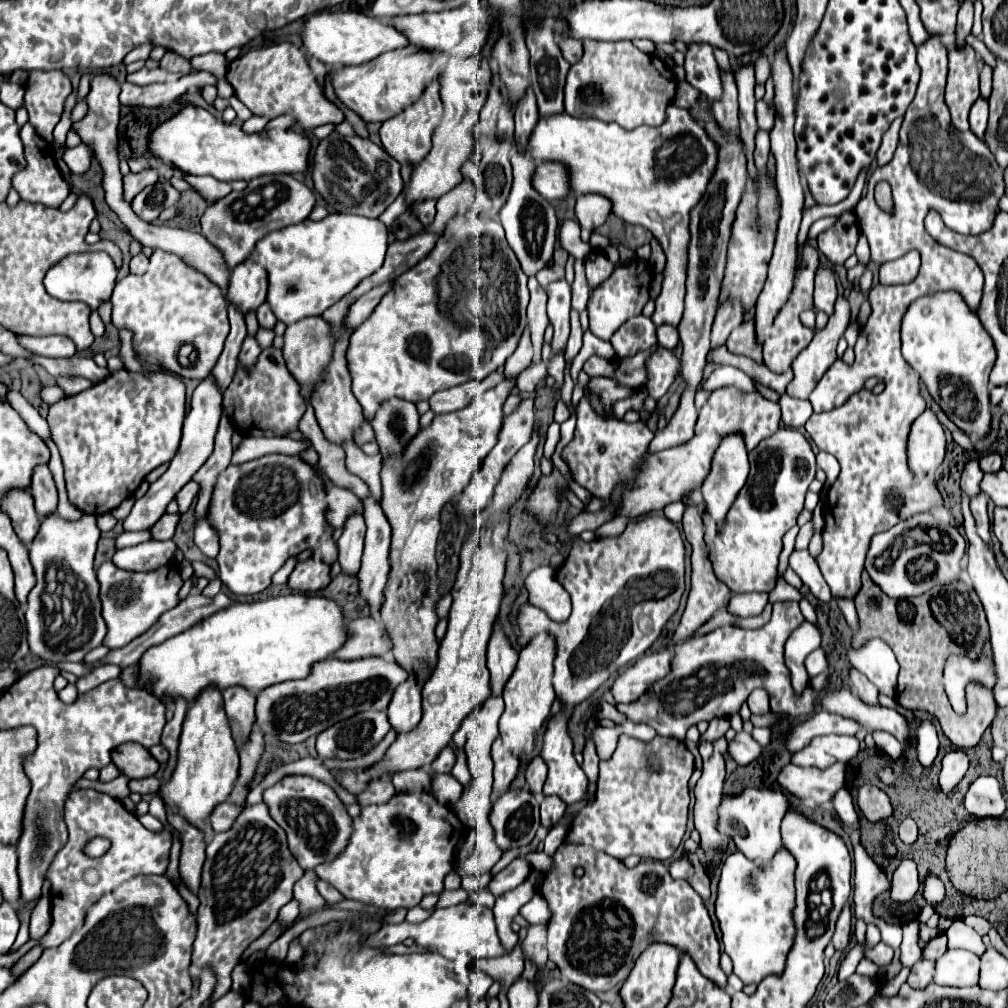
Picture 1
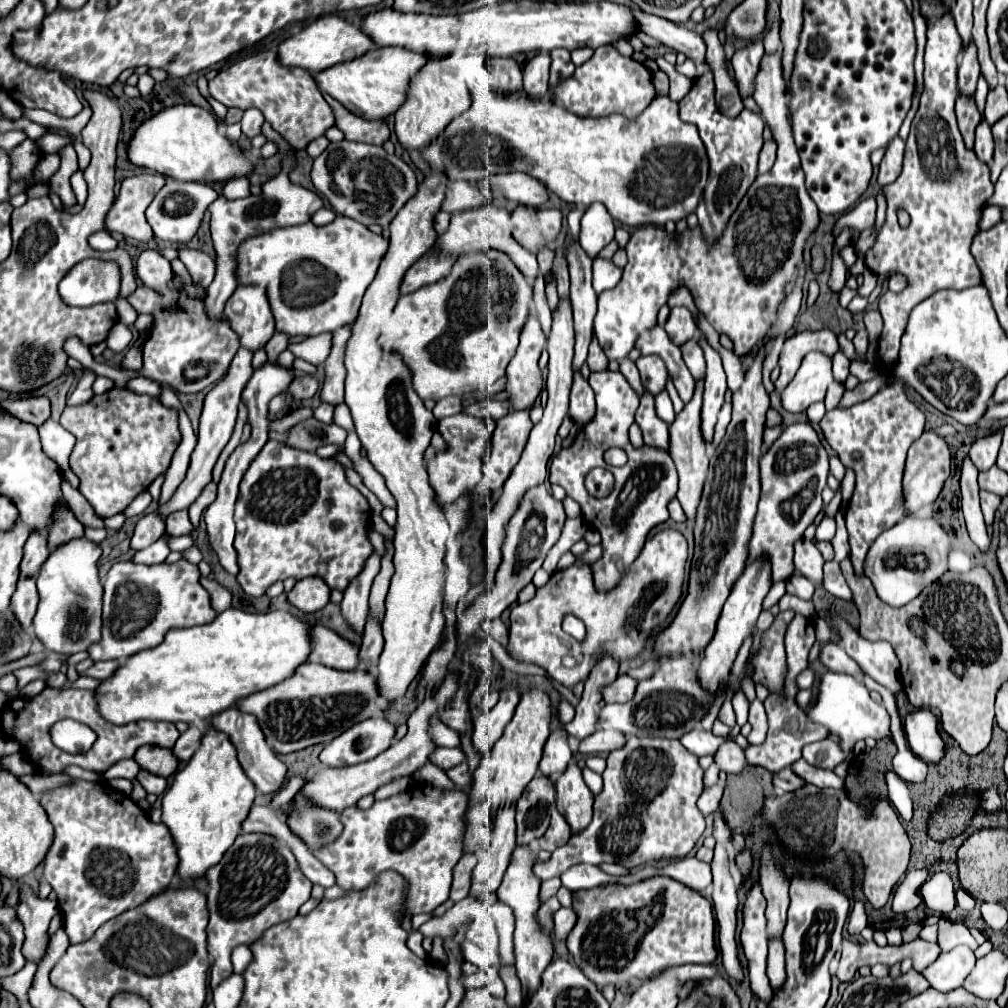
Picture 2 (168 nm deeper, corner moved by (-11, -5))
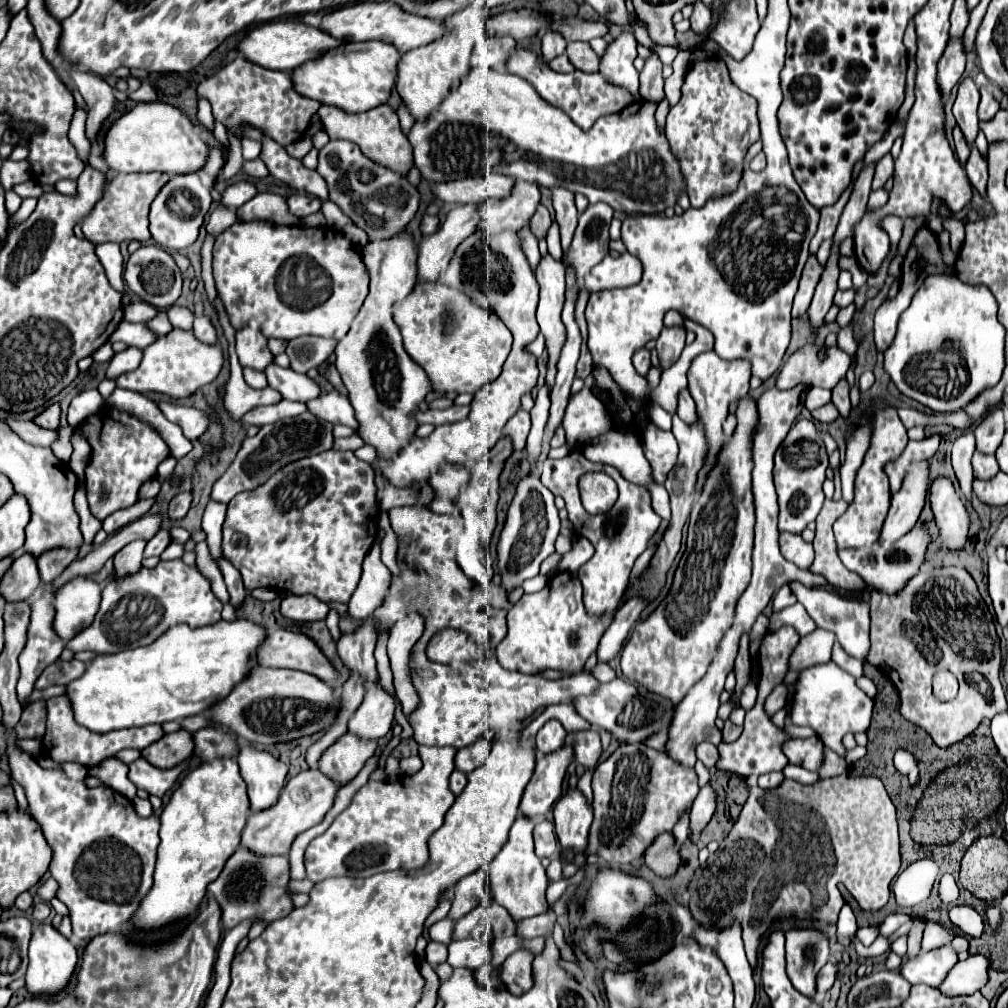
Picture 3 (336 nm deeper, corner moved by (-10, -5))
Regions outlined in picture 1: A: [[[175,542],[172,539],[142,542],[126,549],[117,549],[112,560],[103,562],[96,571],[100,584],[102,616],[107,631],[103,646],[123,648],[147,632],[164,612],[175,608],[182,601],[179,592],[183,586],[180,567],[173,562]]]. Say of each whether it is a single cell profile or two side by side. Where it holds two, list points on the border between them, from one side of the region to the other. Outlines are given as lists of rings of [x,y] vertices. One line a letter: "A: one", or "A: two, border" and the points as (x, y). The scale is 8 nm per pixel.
A: two, border (111, 561), (118, 567), (129, 571), (151, 570), (172, 562)

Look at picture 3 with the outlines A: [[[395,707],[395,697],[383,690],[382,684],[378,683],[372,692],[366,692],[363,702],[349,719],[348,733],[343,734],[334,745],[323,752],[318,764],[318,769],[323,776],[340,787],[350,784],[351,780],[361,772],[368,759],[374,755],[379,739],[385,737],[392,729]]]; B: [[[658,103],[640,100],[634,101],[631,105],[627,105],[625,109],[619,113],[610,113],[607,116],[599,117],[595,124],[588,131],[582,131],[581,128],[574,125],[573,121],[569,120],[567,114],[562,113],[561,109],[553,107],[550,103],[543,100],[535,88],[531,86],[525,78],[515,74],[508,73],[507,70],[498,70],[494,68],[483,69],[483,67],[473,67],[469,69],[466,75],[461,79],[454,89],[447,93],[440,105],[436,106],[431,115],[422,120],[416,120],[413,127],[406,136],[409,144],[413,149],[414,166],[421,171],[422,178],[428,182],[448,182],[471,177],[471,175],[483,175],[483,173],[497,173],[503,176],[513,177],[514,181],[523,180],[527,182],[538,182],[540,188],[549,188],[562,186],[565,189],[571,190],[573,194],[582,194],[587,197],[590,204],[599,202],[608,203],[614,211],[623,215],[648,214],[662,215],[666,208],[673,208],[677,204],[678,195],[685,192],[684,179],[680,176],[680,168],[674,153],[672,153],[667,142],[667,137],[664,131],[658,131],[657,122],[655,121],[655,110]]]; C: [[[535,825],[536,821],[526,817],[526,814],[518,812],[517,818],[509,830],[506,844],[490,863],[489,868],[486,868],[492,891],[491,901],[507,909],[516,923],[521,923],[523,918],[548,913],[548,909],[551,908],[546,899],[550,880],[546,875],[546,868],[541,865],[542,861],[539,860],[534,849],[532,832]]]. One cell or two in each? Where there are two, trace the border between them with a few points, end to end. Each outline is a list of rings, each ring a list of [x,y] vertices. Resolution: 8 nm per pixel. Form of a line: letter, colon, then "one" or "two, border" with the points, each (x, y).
A: two, border (348, 733), (350, 732), (361, 739), (377, 742)
B: one
C: one

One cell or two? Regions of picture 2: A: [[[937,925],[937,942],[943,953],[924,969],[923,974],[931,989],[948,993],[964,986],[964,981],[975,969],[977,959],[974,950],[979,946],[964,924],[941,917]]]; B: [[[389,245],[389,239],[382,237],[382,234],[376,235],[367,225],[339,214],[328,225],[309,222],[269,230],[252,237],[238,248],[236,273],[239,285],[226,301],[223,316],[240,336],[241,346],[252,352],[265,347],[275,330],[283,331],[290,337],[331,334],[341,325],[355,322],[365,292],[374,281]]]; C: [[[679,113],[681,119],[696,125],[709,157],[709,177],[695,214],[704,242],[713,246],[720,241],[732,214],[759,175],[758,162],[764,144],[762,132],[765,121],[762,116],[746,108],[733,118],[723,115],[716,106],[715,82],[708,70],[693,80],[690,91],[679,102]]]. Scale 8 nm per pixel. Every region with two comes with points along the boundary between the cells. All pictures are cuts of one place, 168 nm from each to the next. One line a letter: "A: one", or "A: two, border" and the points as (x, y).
A: two, border (973, 950), (969, 946), (962, 944), (943, 952)
B: two, border (239, 284), (261, 284), (265, 288), (275, 329)
C: one

